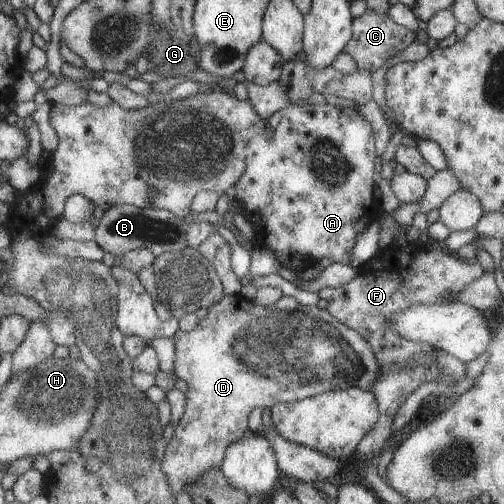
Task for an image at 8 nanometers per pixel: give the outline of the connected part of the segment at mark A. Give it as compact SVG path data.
M289 104L286 108L275 112L267 120L267 131L262 136L255 136L251 140L247 147L247 170L244 171L242 178L238 183L232 187L231 192L234 198L240 200L242 204L243 214L250 221L250 224L255 230L255 242L254 244L262 246L262 248L270 248L276 252L276 258L280 262L280 266L283 266L284 258L280 256L278 250L282 250L282 244L286 244L286 250L292 254L302 254L300 260L304 260L304 264L308 262L318 262L322 258L330 258L332 262L342 262L342 264L349 264L352 258L352 250L354 250L354 244L356 244L356 238L366 230L366 226L378 218L378 214L382 212L380 208L380 200L374 196L374 170L376 170L376 151L378 146L374 146L374 132L370 128L370 122L362 118L360 112L356 112L350 106L343 108L324 104L305 104L302 106L296 106L295 104Z

